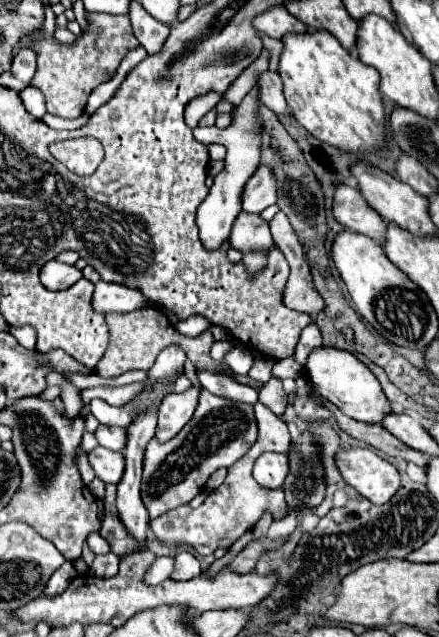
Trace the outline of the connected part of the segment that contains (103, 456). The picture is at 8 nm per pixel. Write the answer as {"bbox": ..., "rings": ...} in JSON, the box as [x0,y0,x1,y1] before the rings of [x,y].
{"bbox":[89,447,125,483],"rings":[[[95,447],[89,453],[89,463],[95,475],[105,483],[119,483],[123,469],[125,469],[123,455],[117,451],[109,451],[105,447]]]}

